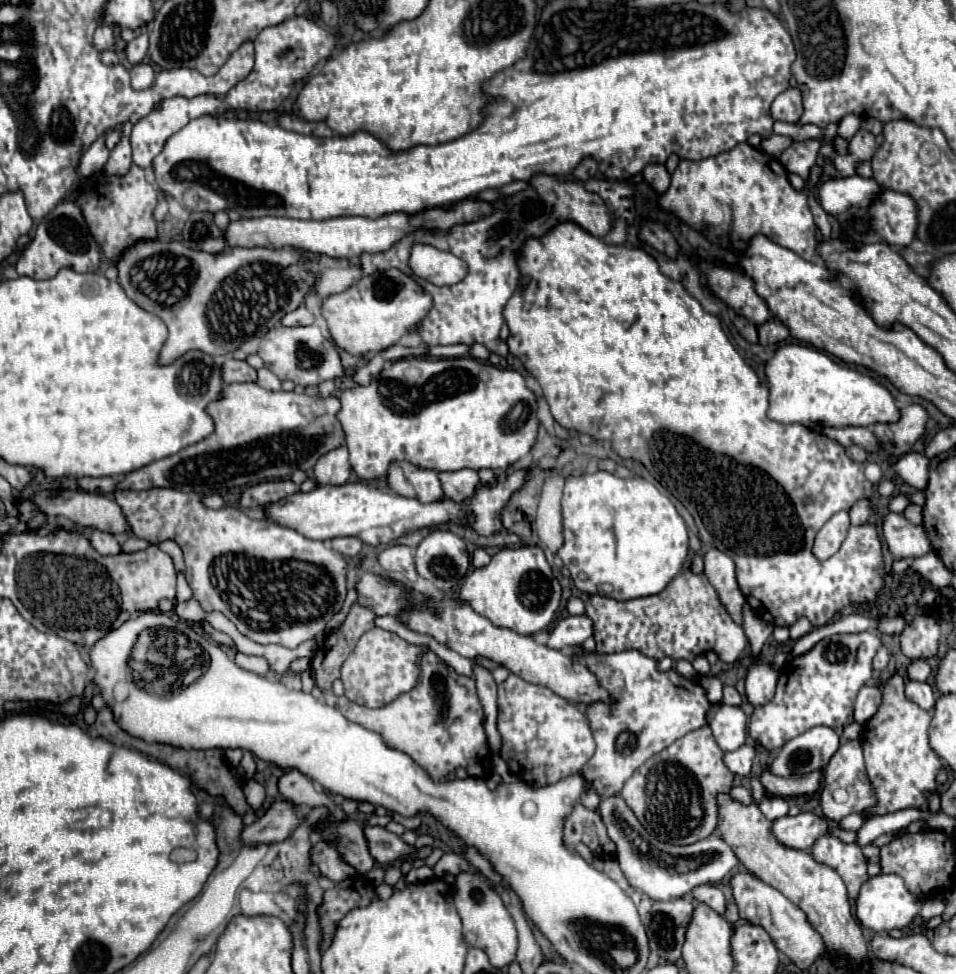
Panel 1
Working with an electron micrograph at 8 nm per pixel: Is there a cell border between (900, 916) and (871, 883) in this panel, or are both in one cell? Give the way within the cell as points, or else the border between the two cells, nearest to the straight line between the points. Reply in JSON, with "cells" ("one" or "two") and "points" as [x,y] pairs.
{"cells":"one","points":[[880,901]]}

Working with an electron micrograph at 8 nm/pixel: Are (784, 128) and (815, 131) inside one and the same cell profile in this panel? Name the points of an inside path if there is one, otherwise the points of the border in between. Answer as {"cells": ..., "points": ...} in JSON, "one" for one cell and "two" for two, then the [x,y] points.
{"cells":"one","points":[[799,132]]}

